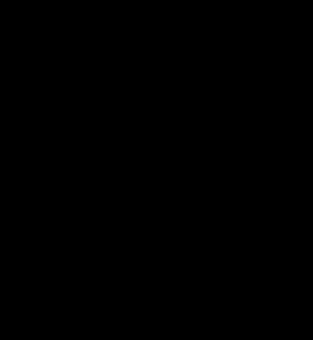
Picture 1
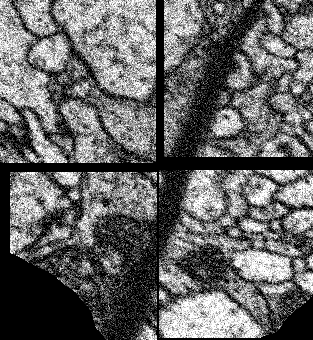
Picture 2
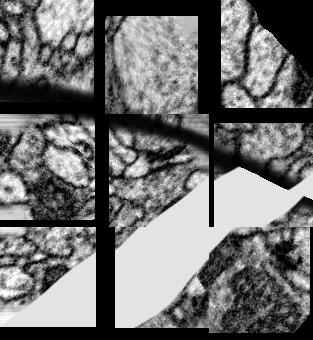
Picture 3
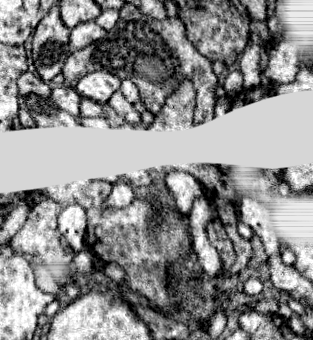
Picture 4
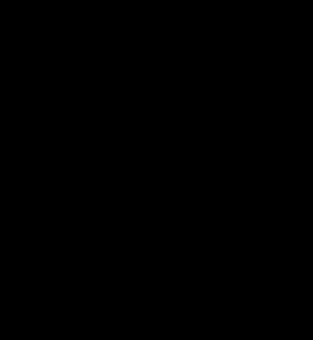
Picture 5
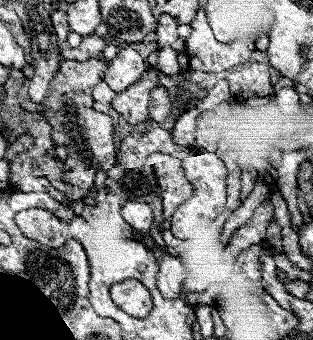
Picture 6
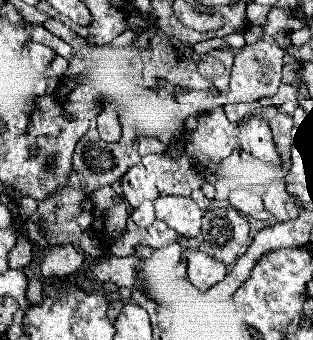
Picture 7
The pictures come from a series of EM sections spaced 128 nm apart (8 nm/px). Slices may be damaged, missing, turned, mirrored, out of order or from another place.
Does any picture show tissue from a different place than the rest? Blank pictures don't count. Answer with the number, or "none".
none

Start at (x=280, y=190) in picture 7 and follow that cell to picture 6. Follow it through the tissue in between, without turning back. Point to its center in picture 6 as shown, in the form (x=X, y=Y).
(x=178, y=1)

